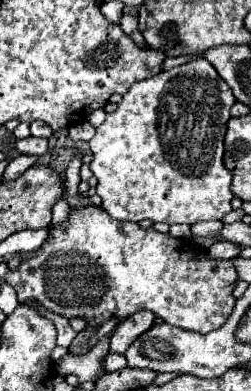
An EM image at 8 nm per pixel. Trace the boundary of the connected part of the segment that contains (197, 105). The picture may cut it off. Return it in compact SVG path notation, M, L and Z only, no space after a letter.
M203 57L135 83L131 91L123 95L119 107L107 113L107 119L89 141L93 153L89 167L99 181L97 195L103 199L103 209L117 221L133 223L149 219L153 223L193 225L199 221L223 219L231 211L233 199L229 189L231 175L223 165L223 137L233 103L235 97L229 85Z

